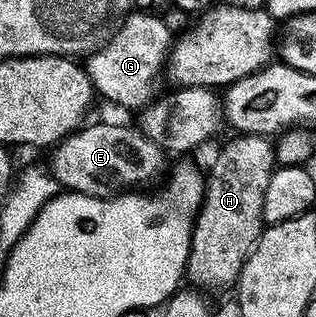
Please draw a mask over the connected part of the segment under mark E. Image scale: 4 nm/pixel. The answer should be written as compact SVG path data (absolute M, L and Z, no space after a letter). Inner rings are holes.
M92 122L67 134L61 142L51 147L52 177L65 191L89 194L95 198L110 198L114 194L144 188L155 178L163 179L169 169L166 151L150 140L135 125L119 126L116 122ZM140 186L140 187L135 187Z

